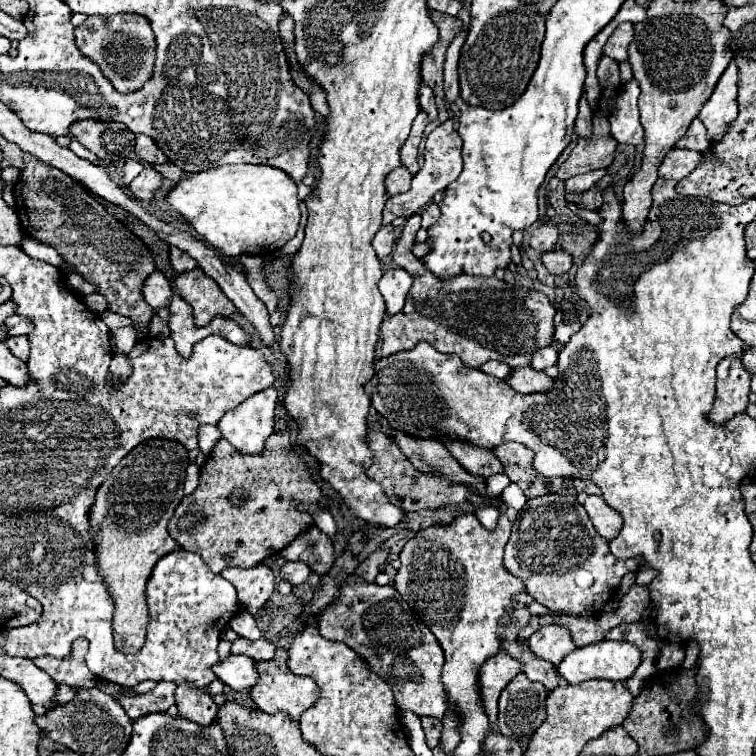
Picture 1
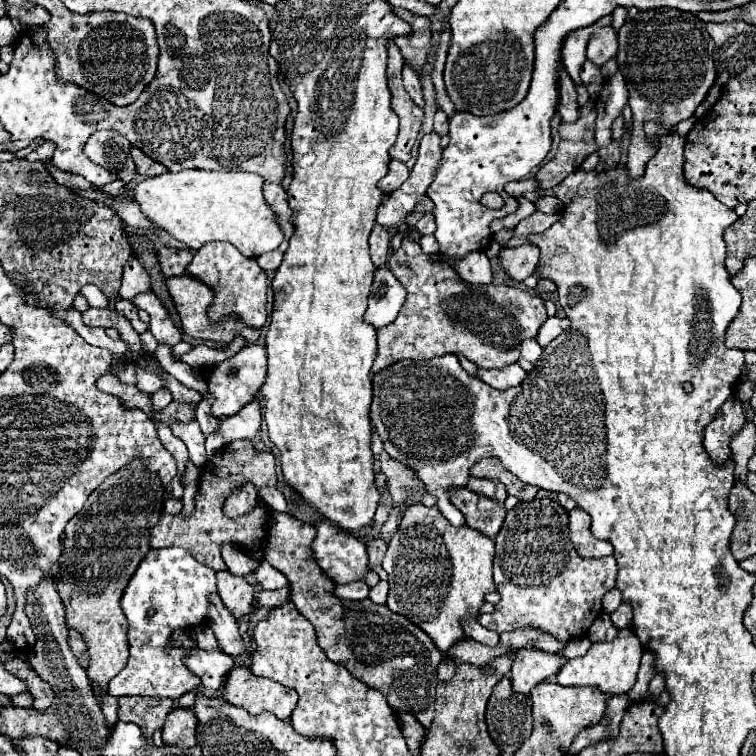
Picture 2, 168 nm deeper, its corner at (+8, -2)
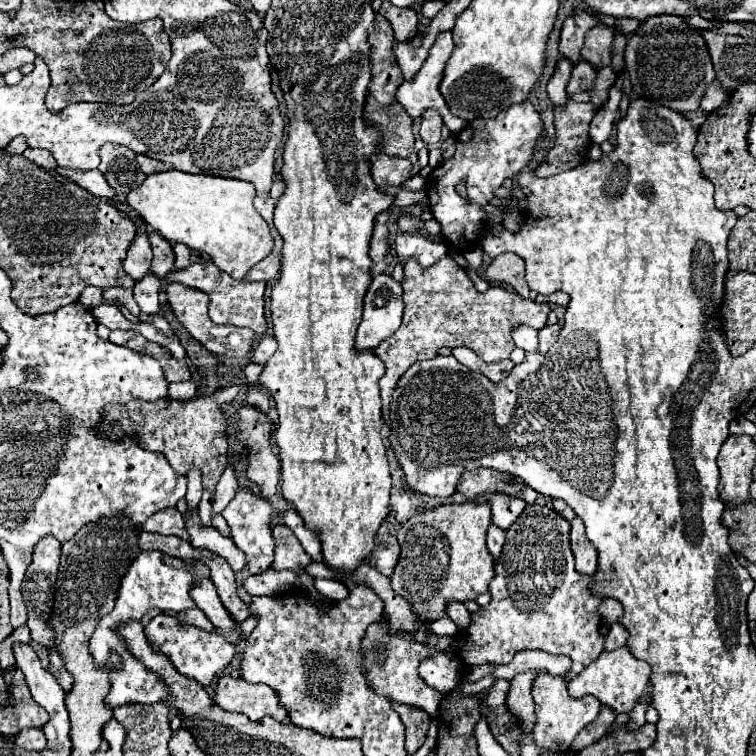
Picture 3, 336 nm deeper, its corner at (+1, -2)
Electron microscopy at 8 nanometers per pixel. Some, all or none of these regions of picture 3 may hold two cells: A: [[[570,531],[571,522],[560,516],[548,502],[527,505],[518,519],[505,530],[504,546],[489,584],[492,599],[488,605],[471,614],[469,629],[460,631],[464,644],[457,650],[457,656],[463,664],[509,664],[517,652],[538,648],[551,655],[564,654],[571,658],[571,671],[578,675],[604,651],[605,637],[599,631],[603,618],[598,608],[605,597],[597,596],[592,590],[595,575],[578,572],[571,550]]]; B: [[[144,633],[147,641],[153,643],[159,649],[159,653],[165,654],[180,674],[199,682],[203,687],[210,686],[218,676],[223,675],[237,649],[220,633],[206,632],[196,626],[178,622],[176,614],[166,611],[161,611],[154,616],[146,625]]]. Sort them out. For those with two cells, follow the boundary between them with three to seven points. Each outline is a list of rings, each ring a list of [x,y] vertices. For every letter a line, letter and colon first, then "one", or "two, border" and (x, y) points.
A: one
B: one

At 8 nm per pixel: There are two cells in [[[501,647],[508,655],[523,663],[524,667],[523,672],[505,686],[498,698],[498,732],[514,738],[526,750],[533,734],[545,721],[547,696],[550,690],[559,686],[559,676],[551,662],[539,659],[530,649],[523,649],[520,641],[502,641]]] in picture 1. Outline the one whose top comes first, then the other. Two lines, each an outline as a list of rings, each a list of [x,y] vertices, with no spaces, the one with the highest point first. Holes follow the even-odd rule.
[[[502,641],[501,647],[508,655],[524,664],[523,673],[528,680],[540,682],[547,687],[547,691],[559,686],[556,667],[548,660],[539,659],[530,649],[523,649],[520,641]]]
[[[523,672],[517,674],[498,698],[498,732],[510,736],[519,742],[521,748],[526,750],[533,734],[543,724],[546,718],[546,700],[549,691],[540,682],[527,679]]]

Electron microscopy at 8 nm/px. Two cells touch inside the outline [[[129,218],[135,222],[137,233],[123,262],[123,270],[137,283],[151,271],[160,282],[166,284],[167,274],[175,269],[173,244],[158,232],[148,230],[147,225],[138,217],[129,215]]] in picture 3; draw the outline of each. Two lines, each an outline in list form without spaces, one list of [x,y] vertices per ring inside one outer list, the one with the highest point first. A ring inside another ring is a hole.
[[[129,215],[129,218],[135,222],[137,233],[134,237],[134,243],[128,250],[125,262],[123,262],[123,270],[138,283],[151,271],[153,252],[148,241],[147,225],[138,217],[133,217],[133,215]]]
[[[148,230],[147,233],[148,241],[153,252],[151,272],[159,278],[160,282],[166,284],[167,274],[170,274],[175,269],[173,244],[167,242],[166,238],[159,235],[156,231]]]

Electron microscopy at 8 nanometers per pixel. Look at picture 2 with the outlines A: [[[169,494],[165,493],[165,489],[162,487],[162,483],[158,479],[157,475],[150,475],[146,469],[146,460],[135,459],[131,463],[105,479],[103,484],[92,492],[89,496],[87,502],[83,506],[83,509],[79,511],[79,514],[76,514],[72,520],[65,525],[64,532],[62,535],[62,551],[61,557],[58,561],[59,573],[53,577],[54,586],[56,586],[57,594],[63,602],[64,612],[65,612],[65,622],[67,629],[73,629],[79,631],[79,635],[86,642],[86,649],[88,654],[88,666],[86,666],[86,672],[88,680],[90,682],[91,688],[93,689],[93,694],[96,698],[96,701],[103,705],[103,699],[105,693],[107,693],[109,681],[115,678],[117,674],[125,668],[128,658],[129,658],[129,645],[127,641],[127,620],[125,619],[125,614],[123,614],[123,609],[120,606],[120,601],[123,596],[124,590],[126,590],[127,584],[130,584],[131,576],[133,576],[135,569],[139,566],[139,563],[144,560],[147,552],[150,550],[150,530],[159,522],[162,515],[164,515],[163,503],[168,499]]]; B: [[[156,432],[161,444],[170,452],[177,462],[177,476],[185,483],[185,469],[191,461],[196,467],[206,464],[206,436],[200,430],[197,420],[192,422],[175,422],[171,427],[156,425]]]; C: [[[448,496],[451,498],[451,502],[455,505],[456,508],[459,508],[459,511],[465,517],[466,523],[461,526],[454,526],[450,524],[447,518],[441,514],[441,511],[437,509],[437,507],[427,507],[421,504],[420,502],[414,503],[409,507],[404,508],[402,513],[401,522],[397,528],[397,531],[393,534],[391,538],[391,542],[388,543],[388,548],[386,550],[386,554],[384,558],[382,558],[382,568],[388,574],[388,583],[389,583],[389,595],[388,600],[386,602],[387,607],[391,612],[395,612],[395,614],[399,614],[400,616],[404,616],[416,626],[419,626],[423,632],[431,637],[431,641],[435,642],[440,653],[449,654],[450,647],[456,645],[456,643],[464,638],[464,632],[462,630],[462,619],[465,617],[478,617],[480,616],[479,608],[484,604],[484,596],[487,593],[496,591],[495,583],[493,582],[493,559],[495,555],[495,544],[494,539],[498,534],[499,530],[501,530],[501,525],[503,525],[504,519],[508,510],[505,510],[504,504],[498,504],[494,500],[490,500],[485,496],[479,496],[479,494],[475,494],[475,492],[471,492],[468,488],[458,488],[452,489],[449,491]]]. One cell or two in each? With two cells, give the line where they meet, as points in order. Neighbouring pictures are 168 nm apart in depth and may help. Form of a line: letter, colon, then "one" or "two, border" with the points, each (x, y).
A: one
B: two, border (171, 427), (171, 431), (185, 444), (190, 460)
C: two, border (465, 523), (479, 530), (493, 539)

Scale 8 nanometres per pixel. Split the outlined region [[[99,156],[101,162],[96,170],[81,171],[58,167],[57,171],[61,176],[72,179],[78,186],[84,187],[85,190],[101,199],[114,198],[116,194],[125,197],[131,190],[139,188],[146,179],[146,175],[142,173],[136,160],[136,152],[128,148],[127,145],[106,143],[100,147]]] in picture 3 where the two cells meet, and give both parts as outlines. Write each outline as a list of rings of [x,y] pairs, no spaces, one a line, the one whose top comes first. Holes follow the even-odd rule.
[[[106,143],[99,151],[100,170],[118,196],[128,195],[131,190],[140,187],[146,179],[136,160],[136,152],[127,145]]]
[[[58,167],[57,171],[61,176],[72,179],[78,186],[84,187],[85,190],[90,191],[94,196],[101,199],[114,198],[117,194],[100,170],[81,171]]]

